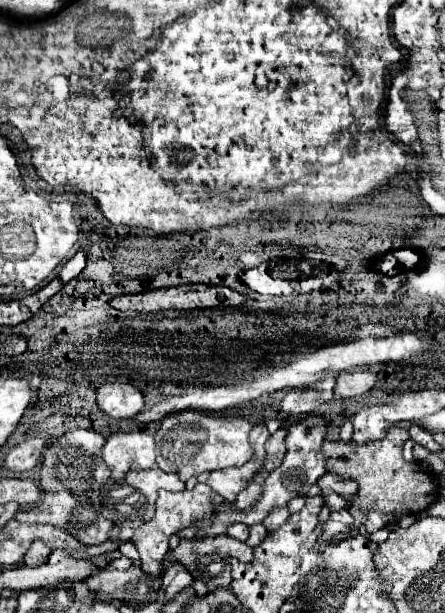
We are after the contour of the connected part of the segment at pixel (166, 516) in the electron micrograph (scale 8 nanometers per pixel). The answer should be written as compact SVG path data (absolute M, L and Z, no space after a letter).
M196 484L192 490L182 490L182 492L168 492L168 490L160 490L158 500L156 500L156 514L152 520L144 522L132 536L132 544L138 548L140 552L140 560L142 560L142 570L146 574L152 576L160 576L162 570L162 558L168 552L168 538L172 534L176 534L178 530L190 526L196 520L202 518L210 518L212 516L212 506L210 506L210 496L214 494L212 488L208 488L208 484Z

